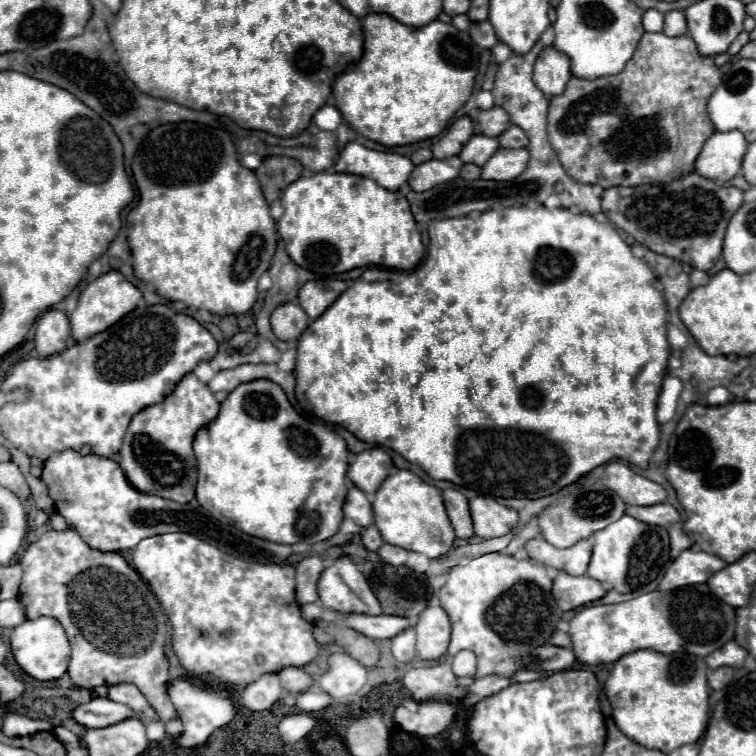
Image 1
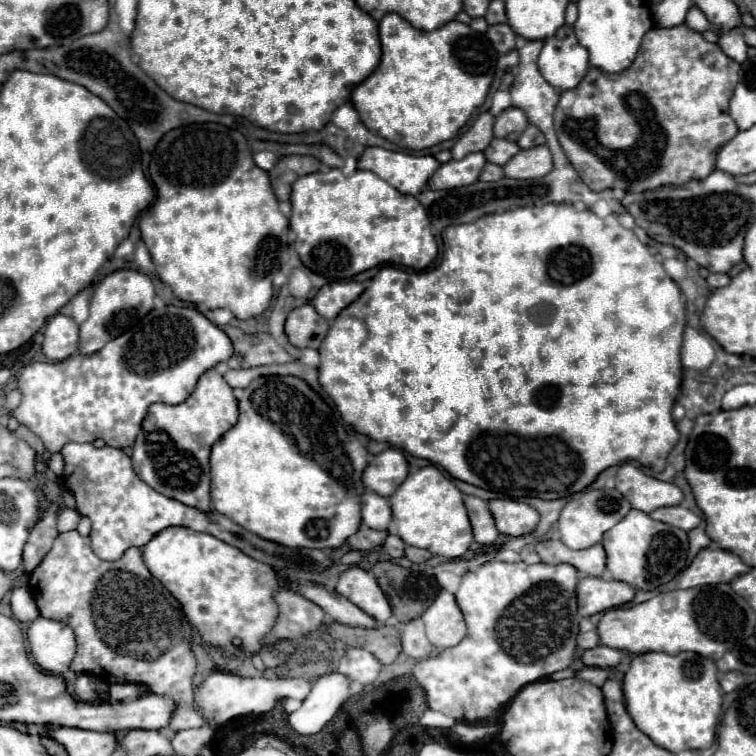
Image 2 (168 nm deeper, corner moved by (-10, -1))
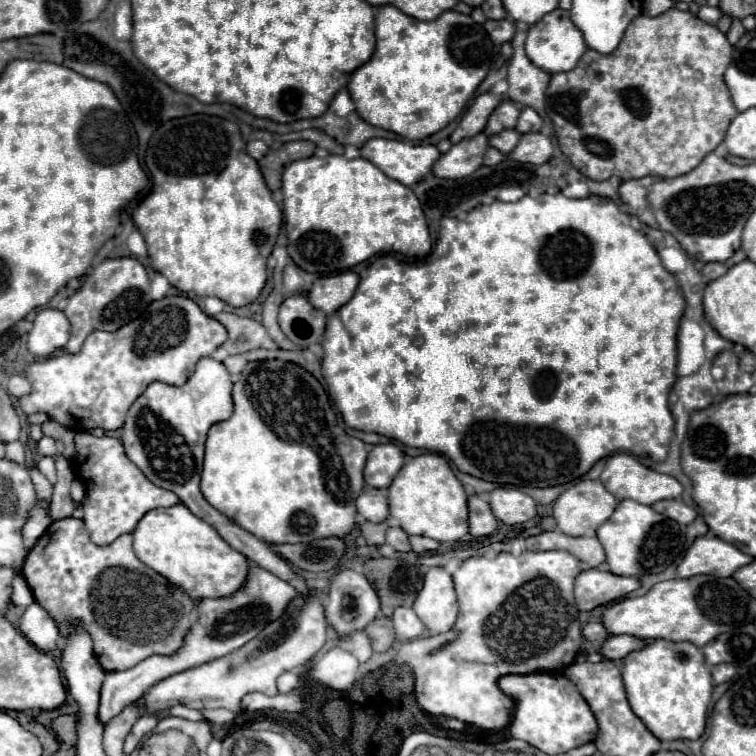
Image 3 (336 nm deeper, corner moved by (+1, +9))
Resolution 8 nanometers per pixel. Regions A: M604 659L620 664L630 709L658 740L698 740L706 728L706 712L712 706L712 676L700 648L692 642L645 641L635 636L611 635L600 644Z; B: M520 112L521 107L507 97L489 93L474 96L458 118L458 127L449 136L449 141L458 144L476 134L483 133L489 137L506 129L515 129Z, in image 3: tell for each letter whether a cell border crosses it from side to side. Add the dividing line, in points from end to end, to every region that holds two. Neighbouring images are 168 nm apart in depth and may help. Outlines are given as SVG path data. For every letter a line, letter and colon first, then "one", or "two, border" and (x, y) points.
A: two, border (647, 643), (631, 651), (619, 663)
B: two, border (502, 98), (489, 114), (483, 127), (483, 132)

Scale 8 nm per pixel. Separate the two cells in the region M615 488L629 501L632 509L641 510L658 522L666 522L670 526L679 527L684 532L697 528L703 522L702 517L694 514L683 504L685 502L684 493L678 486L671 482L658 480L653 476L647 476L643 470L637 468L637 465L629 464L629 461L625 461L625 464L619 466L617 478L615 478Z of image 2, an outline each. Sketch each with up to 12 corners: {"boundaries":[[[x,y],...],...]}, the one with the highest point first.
{"boundaries":[[[629,461],[615,488],[632,509],[650,514],[685,502],[675,484]],[[685,504],[659,508],[649,516],[684,532],[703,518]]]}

